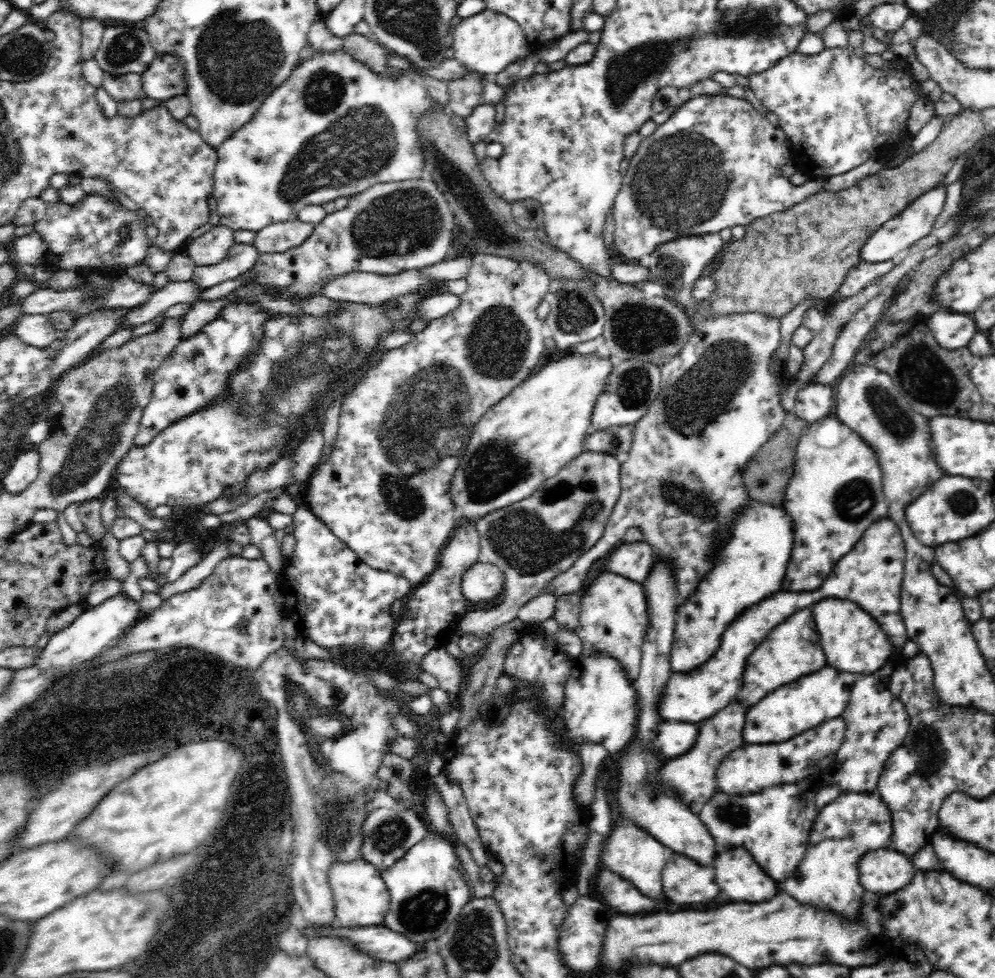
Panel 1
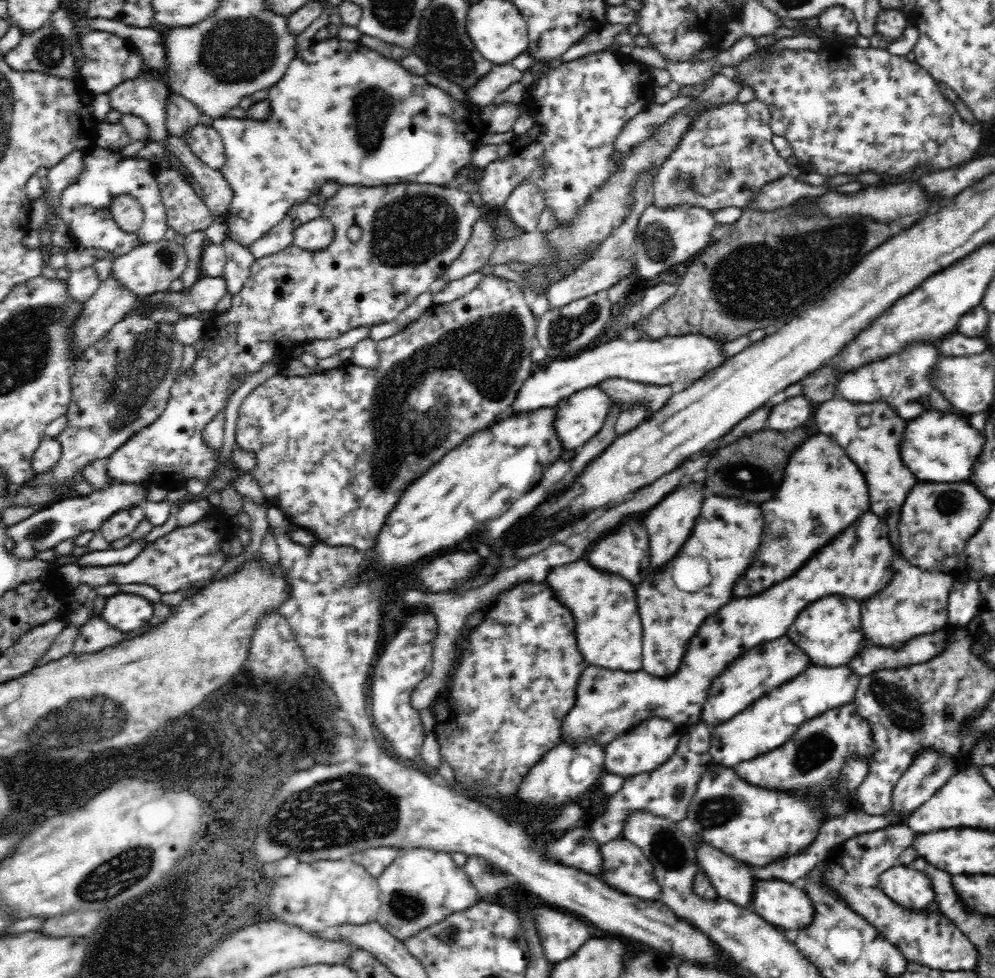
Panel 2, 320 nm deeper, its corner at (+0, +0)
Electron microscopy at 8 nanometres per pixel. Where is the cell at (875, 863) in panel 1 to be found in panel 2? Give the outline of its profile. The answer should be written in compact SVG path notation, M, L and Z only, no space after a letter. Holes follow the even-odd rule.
M895 865L879 877L879 888L895 904L910 911L932 911L934 887L926 874L905 865Z

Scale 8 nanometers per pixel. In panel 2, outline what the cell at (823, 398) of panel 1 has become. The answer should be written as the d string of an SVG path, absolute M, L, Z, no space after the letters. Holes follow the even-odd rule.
M799 395L769 408L764 428L774 431L791 431L802 426L804 422L808 422L813 412L814 409L811 409L807 399Z

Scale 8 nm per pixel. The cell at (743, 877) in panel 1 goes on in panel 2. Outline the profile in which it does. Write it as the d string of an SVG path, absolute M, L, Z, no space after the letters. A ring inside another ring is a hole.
M778 879L756 880L751 908L766 923L784 932L807 929L815 916L806 892Z

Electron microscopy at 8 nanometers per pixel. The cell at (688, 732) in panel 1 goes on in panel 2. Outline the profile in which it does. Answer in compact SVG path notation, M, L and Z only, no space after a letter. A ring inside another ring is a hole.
M658 716L650 718L650 720L642 720L640 724L632 726L630 730L620 732L612 742L604 746L605 771L629 777L656 770L677 750L682 734L684 734L684 730L680 730L676 724L670 724L670 720L662 720Z

